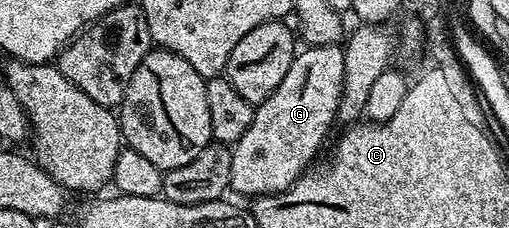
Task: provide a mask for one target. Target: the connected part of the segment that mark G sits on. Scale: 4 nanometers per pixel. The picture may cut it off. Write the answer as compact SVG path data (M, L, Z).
M339 45L308 46L301 49L296 59L290 64L290 72L278 88L265 102L254 109L254 120L250 120L250 128L246 128L246 136L238 140L232 147L232 163L230 164L231 189L240 194L248 194L249 199L262 194L277 194L290 188L309 169L312 157L320 150L328 129L336 122L338 104L344 87L344 51Z

